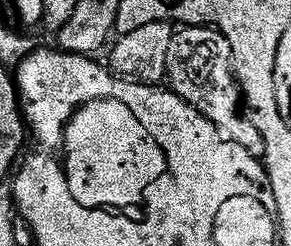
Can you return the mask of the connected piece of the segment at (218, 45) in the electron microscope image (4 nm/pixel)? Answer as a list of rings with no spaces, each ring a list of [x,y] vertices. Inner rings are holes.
[[[207,26],[177,29],[170,40],[166,68],[166,82],[172,93],[210,119],[229,142],[236,142],[255,158],[263,159],[264,141],[258,136],[258,128],[242,113],[242,95],[232,69],[230,44],[220,31]]]

